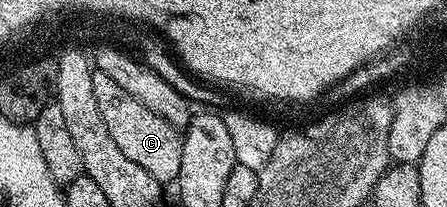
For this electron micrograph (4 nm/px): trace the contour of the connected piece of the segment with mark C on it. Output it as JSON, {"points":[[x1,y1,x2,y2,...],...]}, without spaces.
{"points":[[94,70,93,88,95,105,99,105,103,125,107,125,107,133,111,133,123,157,127,157,127,161,135,161,139,169,147,169,147,173,151,173,151,177,155,177,162,185,176,181,179,177,179,165,183,161,182,132,169,124,159,113,153,113,151,109,140,104,99,70]]}

